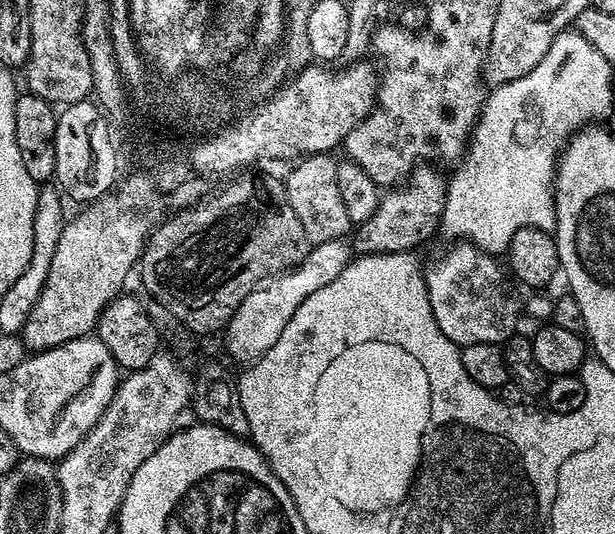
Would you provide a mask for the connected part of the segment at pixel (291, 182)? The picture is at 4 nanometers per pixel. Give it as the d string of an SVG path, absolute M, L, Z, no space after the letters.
M330 153L306 155L302 160L296 161L292 165L296 166L287 174L285 201L293 208L293 212L297 212L297 220L301 220L301 228L305 228L305 236L312 244L340 240L347 229L352 229L353 214L337 184L339 162L331 157Z

